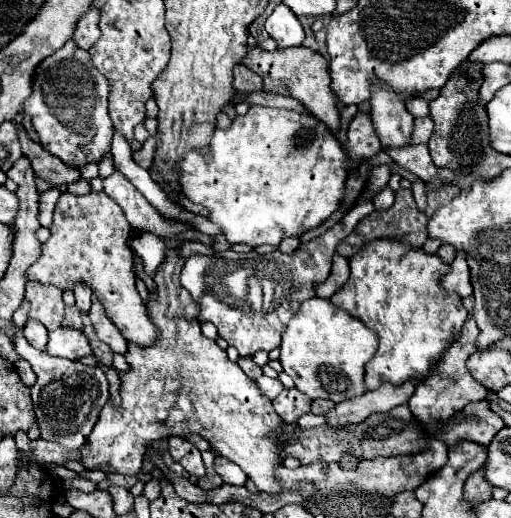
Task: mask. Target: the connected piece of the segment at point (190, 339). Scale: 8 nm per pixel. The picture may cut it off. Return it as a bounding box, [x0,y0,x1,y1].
[83,241,285,495]

